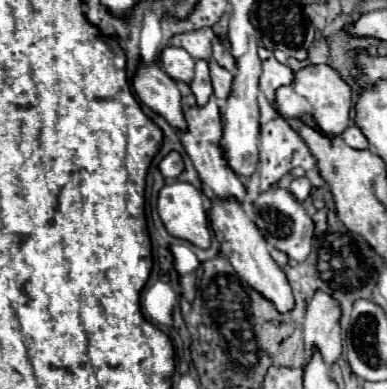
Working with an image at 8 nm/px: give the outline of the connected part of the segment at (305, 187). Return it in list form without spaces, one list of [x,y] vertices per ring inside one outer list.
[[[299,177],[299,179],[295,179],[295,181],[291,183],[289,189],[293,191],[293,195],[295,195],[299,201],[303,201],[303,199],[311,193],[311,181],[309,181],[307,177]]]

